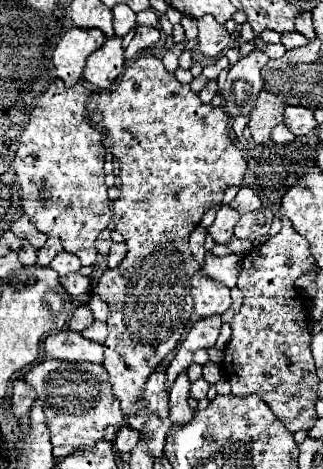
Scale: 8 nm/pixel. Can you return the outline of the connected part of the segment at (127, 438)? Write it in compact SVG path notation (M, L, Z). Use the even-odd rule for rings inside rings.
M123 425L123 427L117 431L115 447L117 447L119 451L131 453L131 451L133 451L133 447L137 445L137 441L139 441L139 433L137 433L135 429L131 429L131 427L125 427L125 425Z

